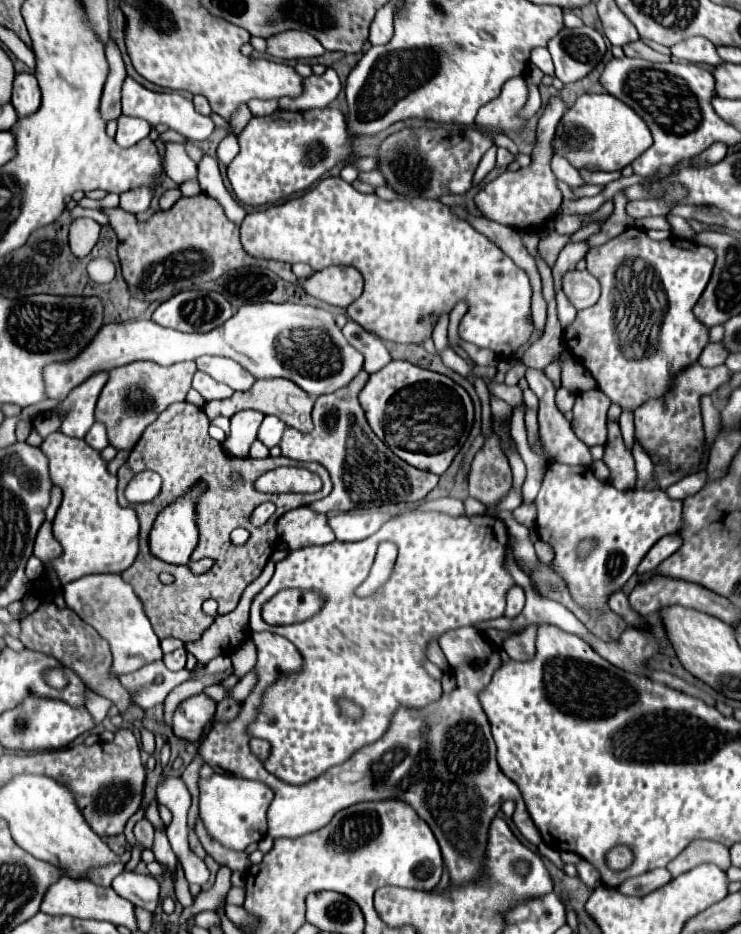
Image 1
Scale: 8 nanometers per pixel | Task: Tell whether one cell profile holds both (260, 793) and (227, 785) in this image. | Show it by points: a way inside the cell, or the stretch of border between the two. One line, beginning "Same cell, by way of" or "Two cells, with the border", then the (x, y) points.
Same cell, by way of (240, 794)

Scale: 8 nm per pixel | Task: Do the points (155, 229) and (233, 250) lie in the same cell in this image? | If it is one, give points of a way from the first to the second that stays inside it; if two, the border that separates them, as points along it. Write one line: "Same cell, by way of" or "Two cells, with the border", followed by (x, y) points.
Same cell, by way of (195, 235)

